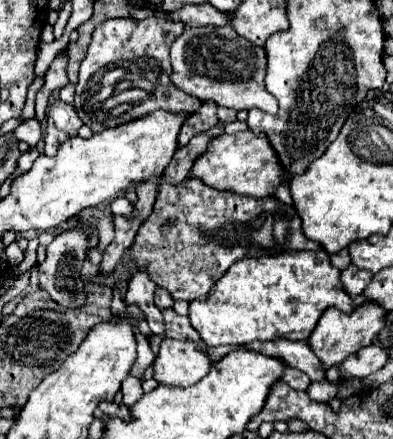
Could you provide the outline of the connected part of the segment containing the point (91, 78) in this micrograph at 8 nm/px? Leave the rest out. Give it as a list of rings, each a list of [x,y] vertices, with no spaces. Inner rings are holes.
[[[152,16],[146,20],[134,18],[114,18],[96,26],[92,34],[90,48],[80,66],[80,80],[76,84],[76,100],[74,108],[78,110],[82,122],[90,126],[94,132],[102,132],[104,128],[114,128],[126,124],[134,118],[150,114],[154,110],[170,110],[170,112],[196,112],[200,108],[200,100],[180,92],[176,84],[172,84],[172,64],[170,64],[170,46],[184,32],[184,22],[174,22],[166,16]],[[122,80],[132,80],[130,88],[140,88],[142,100],[130,100],[126,104],[118,104],[114,108],[102,108],[102,90],[106,84],[114,84],[114,92]]]

